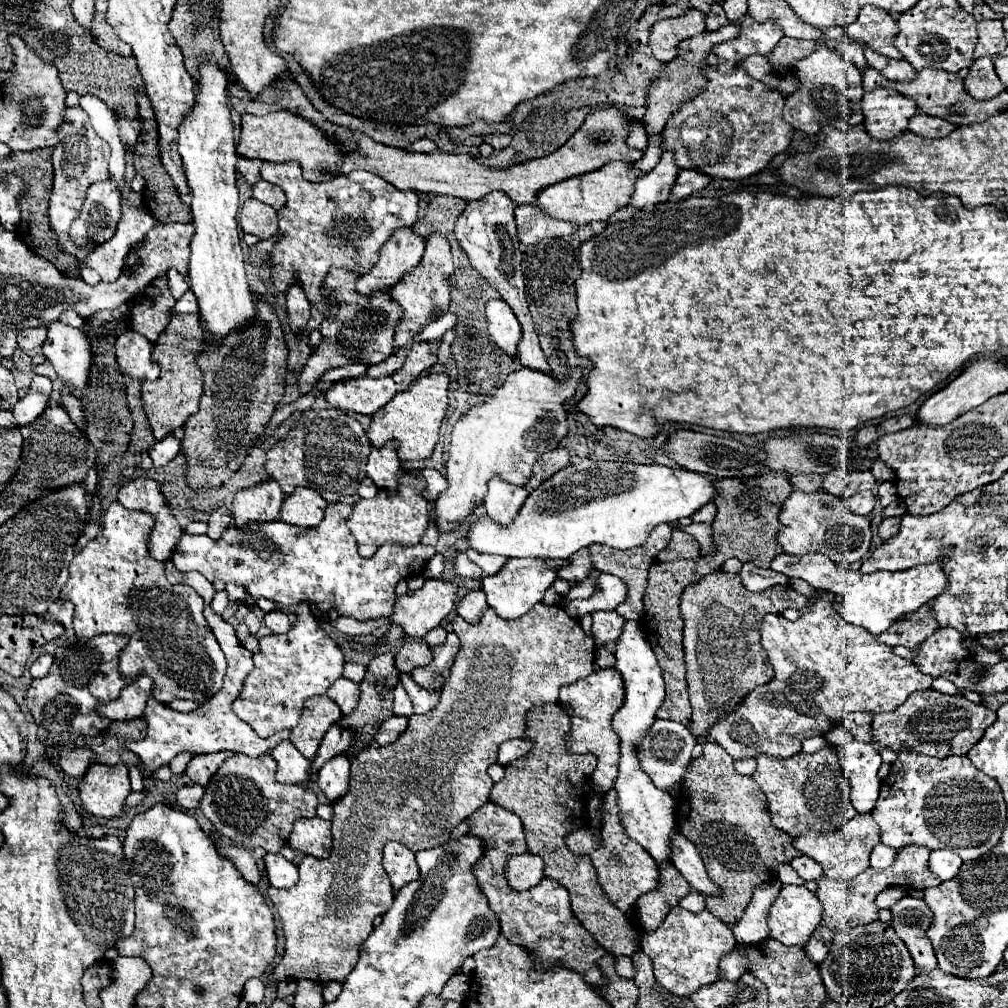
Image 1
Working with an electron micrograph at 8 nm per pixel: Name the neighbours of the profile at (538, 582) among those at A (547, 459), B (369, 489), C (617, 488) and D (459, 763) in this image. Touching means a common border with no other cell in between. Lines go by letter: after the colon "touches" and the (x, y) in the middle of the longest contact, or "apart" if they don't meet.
A: apart
B: apart
C: touches (527, 557)
D: touches (512, 618)

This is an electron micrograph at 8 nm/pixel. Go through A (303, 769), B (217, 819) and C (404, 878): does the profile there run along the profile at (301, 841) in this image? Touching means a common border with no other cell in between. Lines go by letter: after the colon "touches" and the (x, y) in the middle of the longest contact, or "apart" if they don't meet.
A: apart
B: touches (294, 822)
C: apart

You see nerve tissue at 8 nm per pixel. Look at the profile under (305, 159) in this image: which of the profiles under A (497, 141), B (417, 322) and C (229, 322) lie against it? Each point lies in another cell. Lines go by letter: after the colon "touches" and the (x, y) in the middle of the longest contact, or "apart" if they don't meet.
A: apart
B: apart
C: touches (235, 150)

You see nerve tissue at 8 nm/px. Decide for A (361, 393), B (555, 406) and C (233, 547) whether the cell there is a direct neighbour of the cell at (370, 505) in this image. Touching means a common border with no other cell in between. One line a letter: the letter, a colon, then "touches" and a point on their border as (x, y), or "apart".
A: apart
B: touches (431, 511)
C: touches (378, 548)

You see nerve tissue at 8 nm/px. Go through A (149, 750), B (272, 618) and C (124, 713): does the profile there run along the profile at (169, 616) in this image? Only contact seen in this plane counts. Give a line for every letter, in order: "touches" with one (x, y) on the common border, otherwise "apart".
A: touches (207, 624)
B: apart
C: touches (152, 681)

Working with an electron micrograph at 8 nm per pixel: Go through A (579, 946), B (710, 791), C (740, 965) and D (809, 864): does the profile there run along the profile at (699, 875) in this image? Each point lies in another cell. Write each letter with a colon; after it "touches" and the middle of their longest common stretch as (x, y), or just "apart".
A: apart
B: touches (703, 864)
C: apart
D: apart

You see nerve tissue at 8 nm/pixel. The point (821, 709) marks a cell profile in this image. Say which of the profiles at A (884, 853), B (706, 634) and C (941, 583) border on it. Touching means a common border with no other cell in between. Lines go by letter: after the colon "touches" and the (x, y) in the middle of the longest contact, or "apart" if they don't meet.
A: apart
B: touches (756, 686)
C: touches (848, 620)

